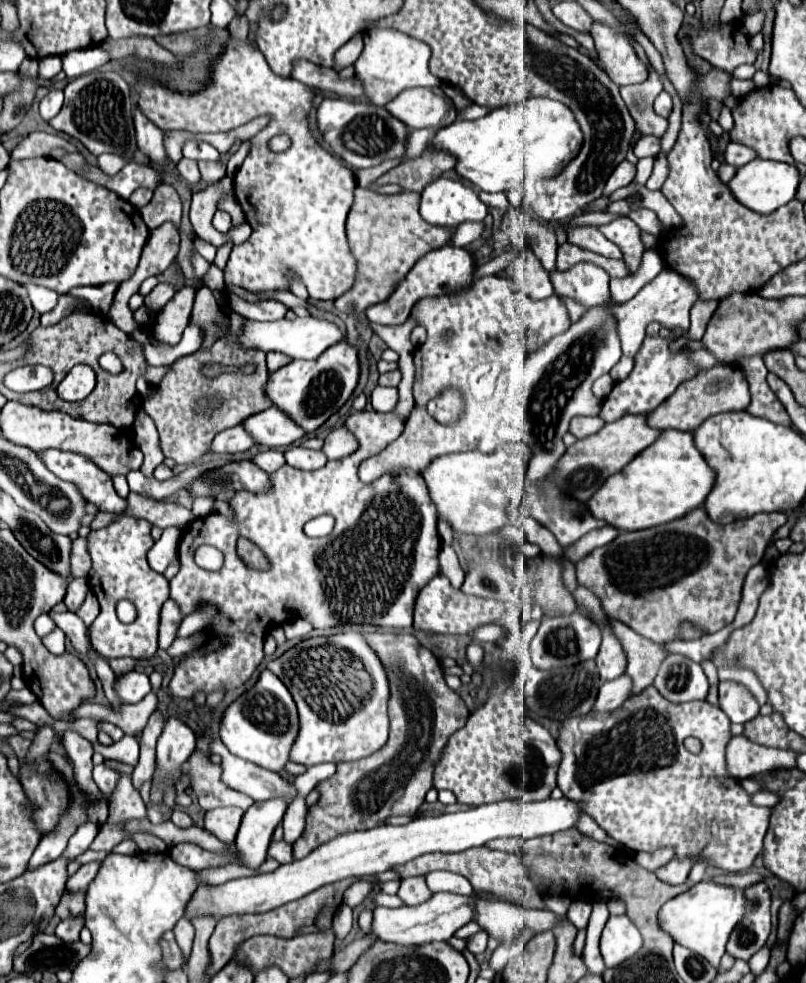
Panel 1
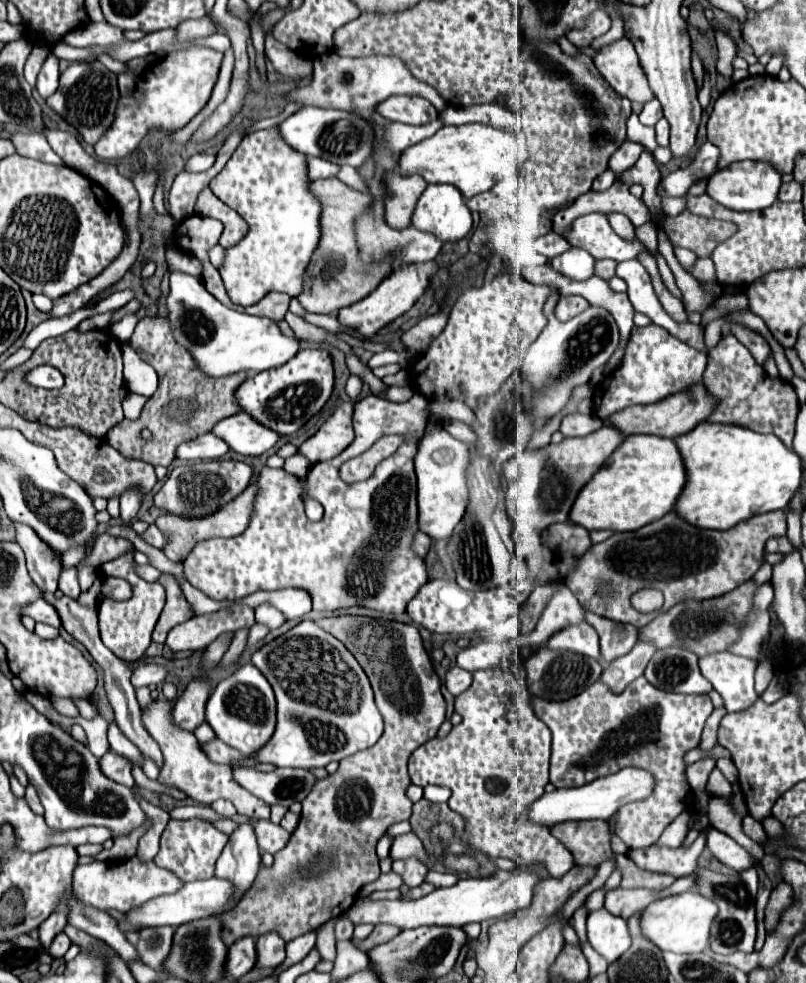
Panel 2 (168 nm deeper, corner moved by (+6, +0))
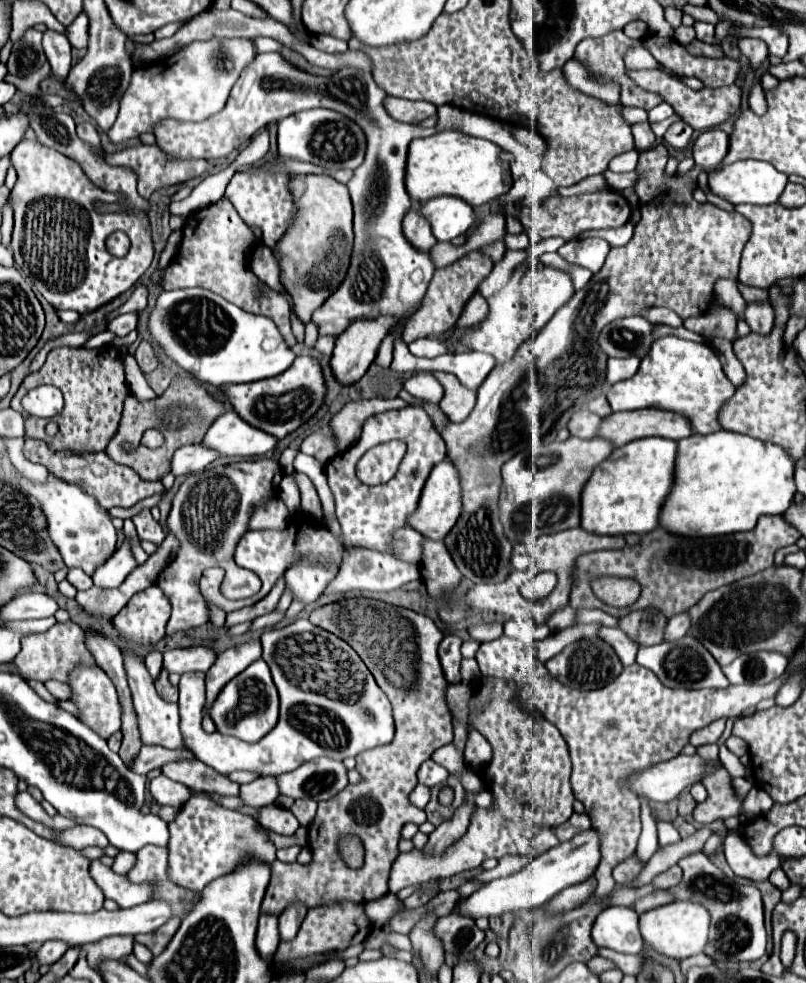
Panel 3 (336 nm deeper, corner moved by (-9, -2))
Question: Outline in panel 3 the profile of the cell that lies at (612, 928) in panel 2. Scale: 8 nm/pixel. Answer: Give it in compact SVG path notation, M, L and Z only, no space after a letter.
M631 907L603 909L593 925L591 937L597 947L609 947L619 953L637 955L643 949L639 915Z

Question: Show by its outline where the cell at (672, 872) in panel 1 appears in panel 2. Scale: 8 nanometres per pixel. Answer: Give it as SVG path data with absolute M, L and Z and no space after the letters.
M706 829L700 831L698 839L688 849L664 849L660 845L652 845L648 849L630 849L628 857L640 867L658 873L670 873L676 877L692 875L696 869L696 859L706 847Z

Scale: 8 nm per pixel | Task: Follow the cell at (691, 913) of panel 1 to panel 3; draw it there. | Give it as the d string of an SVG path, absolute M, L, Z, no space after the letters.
M675 901L663 907L651 909L643 913L639 919L639 929L645 943L649 943L657 953L663 953L675 959L687 959L691 955L703 953L709 941L709 927L711 927L709 911L699 903L691 903L691 901Z

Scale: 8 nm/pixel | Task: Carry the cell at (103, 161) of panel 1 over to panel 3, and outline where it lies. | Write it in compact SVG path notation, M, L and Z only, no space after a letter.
M211 39L195 41L175 53L173 57L155 61L161 65L143 65L133 69L131 85L121 99L117 121L109 131L113 143L125 143L139 139L143 133L153 133L165 119L199 123L223 109L229 99L229 91L239 79L239 73L255 57L253 43L249 39Z

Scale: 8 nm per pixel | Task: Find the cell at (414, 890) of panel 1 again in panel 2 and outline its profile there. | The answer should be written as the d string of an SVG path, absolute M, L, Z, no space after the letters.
M408 857L404 861L392 861L392 871L402 875L408 887L418 887L426 879L428 867L422 861L416 861L416 857Z

